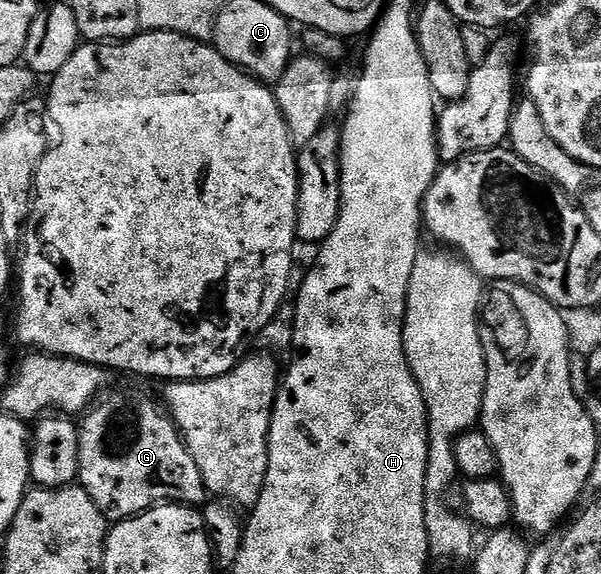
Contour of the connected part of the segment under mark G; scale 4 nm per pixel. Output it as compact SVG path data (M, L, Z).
M109 390L99 393L90 409L81 415L78 432L80 436L80 472L78 473L78 482L88 492L88 496L92 496L96 508L100 508L100 512L106 518L107 523L113 524L122 522L125 518L135 518L138 514L143 514L145 510L150 510L154 506L160 506L167 502L180 502L183 506L201 507L207 501L208 491L204 480L200 476L200 468L196 468L196 460L192 460L192 456L182 439L182 434L178 431L178 425L175 424L173 418L164 409L163 403L159 399L157 402L146 390Z

